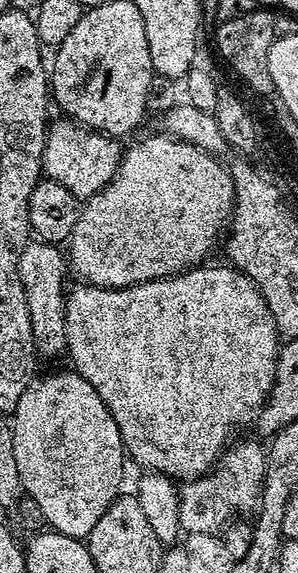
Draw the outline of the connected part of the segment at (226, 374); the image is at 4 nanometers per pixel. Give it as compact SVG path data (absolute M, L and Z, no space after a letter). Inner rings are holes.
M202 263L192 269L185 270L184 273L176 277L159 277L156 281L148 281L147 283L139 283L138 285L132 285L126 289L99 289L95 285L88 283L77 283L77 286L68 290L65 298L65 322L67 323L67 343L65 348L67 350L67 357L73 360L72 368L87 381L91 383L92 387L95 387L95 391L99 393L99 397L106 404L107 410L110 412L112 419L118 425L119 435L122 436L122 443L125 448L126 454L137 465L142 465L140 468L145 471L152 471L155 473L166 473L169 477L174 479L192 479L194 477L202 477L205 473L208 473L214 465L217 464L222 453L227 448L227 442L230 440L229 433L233 433L240 427L244 421L252 422L255 414L267 400L269 400L269 393L272 391L274 381L276 379L276 363L279 350L279 334L277 331L277 325L273 321L271 311L267 307L267 303L263 299L263 295L255 287L255 283L251 280L246 273L239 272L238 269L234 269L232 265L228 263L222 263L222 265L209 265L210 263Z

